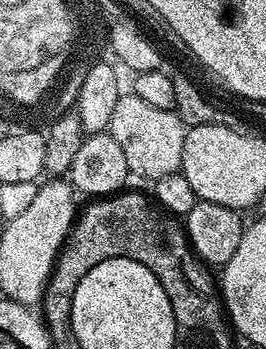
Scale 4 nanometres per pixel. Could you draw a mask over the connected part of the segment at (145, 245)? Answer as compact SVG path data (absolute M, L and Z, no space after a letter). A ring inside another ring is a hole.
M124 190L108 197L90 202L79 213L71 233L63 245L54 269L47 281L44 300L71 300L75 288L84 276L101 261L108 258L126 257L140 262L156 274L157 281L163 286L168 300L172 303L176 324L190 324L190 316L198 316L198 284L216 284L211 271L199 260L189 245L183 231L172 224L169 215L154 207L153 201L131 190ZM186 304L194 308L186 316Z

